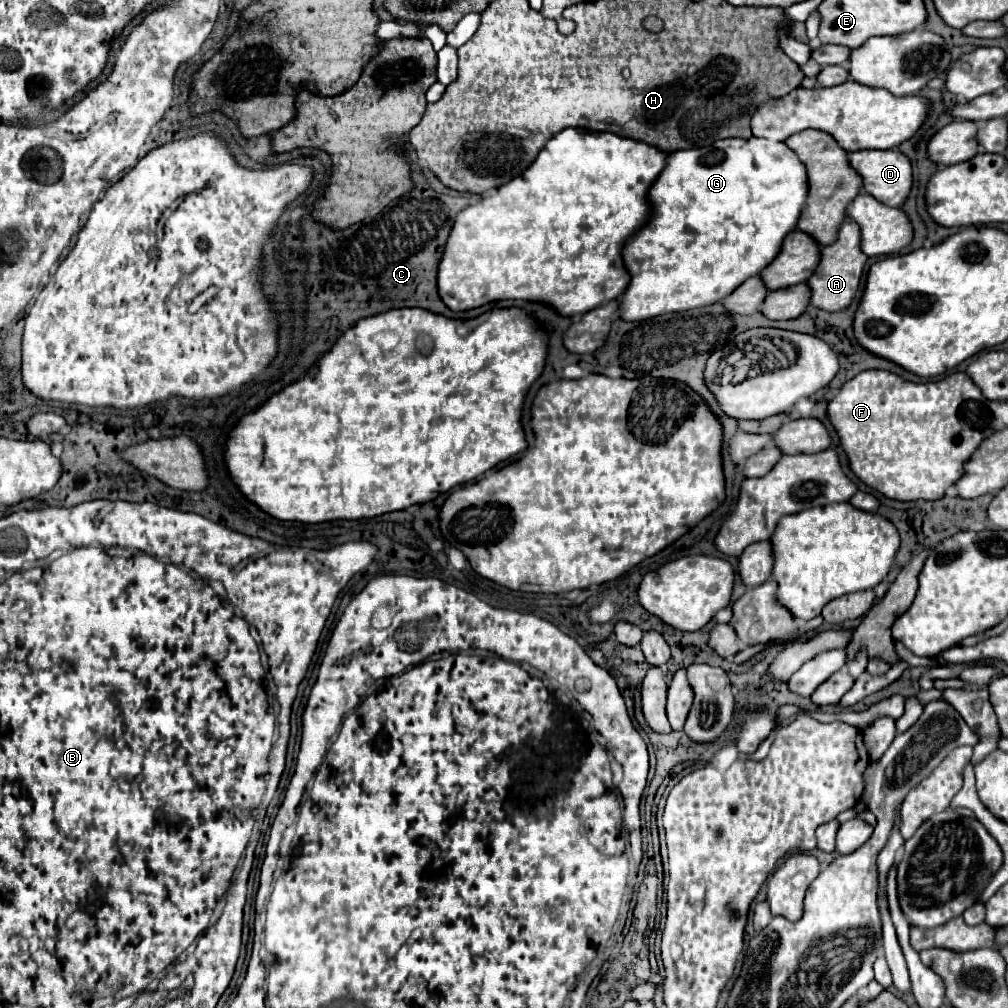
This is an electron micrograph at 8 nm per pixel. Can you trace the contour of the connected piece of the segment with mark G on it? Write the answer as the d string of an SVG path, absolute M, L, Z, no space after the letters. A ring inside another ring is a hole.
M755 136L749 140L727 138L721 142L715 142L713 146L707 146L707 148L693 148L693 150L681 150L681 152L669 154L665 170L659 174L657 182L649 190L649 198L651 198L651 204L655 206L655 214L645 224L645 228L641 228L633 238L629 238L629 242L623 248L623 260L631 274L631 282L629 282L631 290L629 288L625 290L625 294L621 298L621 308L619 308L619 316L623 320L649 320L653 316L661 316L667 312L683 312L683 310L721 302L729 296L729 292L733 292L737 286L741 286L749 276L757 276L759 272L763 272L781 252L785 236L797 228L799 216L807 206L809 180L807 180L805 164L801 160L797 160L797 154L785 142L771 142L771 140L755 138Z

